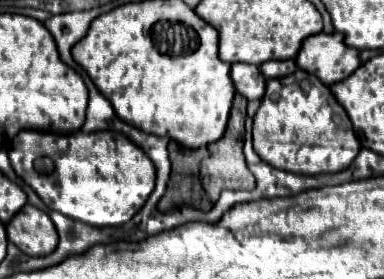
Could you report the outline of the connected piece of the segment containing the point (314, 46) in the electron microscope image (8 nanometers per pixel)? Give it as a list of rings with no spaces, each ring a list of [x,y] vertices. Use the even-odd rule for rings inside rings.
[[[322,32],[302,42],[296,64],[300,70],[312,72],[330,86],[348,78],[360,66],[360,58],[356,48],[348,48],[344,44],[344,36],[340,32]]]

